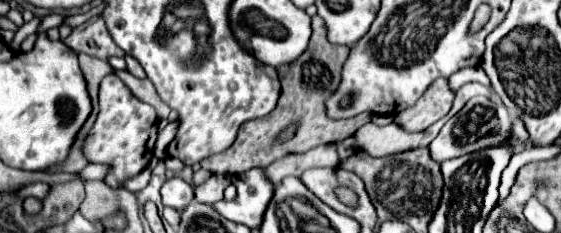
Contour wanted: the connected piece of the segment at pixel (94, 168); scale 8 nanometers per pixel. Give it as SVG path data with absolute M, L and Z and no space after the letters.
M90 164L83 170L79 171L78 174L84 181L85 186L85 198L86 198L86 182L90 182L90 180L102 180L102 184L104 183L104 178L108 173L108 166L102 164Z

